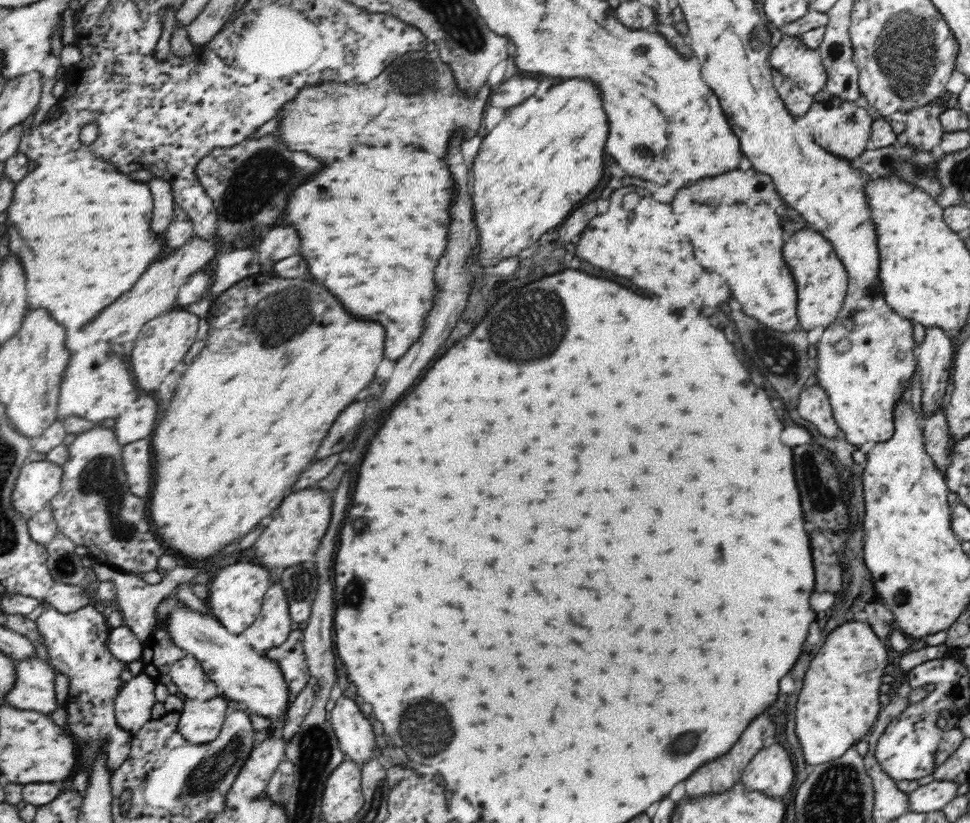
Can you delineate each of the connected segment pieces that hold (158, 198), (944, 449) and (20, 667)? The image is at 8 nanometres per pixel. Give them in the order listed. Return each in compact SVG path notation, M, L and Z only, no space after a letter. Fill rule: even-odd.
M153 178L149 180L148 187L153 198L153 220L152 229L157 236L163 236L169 225L174 221L174 195L170 183Z
M944 408L938 409L929 417L924 418L923 425L925 449L932 457L932 461L934 461L934 465L936 465L938 471L942 471L942 475L945 476L952 442L950 440L950 431L948 431Z
M34 656L16 660L16 684L8 692L6 702L14 708L30 710L48 716L58 713L58 698L54 687L55 674L50 665Z

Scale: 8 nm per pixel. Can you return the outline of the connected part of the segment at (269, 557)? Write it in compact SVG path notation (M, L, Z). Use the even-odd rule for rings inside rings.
M317 486L286 496L279 506L279 515L268 524L268 528L262 530L260 538L254 543L254 561L264 565L274 574L286 567L312 560L312 554L318 550L318 544L324 538L332 518L332 498Z

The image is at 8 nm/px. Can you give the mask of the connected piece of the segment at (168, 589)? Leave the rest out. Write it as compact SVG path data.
M95 564L91 566L99 582L112 581L117 590L119 610L123 616L123 624L130 627L138 639L144 642L156 626L156 608L162 598L166 598L183 582L191 582L195 576L202 572L202 566L180 564L165 573L165 577L158 584L150 584L140 579L133 572L124 572L108 564Z

